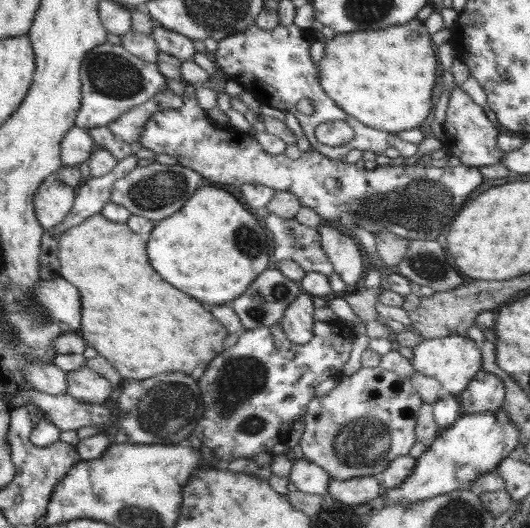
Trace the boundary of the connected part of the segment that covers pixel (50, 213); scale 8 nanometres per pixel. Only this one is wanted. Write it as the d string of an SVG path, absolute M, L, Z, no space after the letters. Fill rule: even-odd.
M58 172L41 181L34 195L34 211L40 226L46 231L62 223L72 209L76 189L62 182Z

